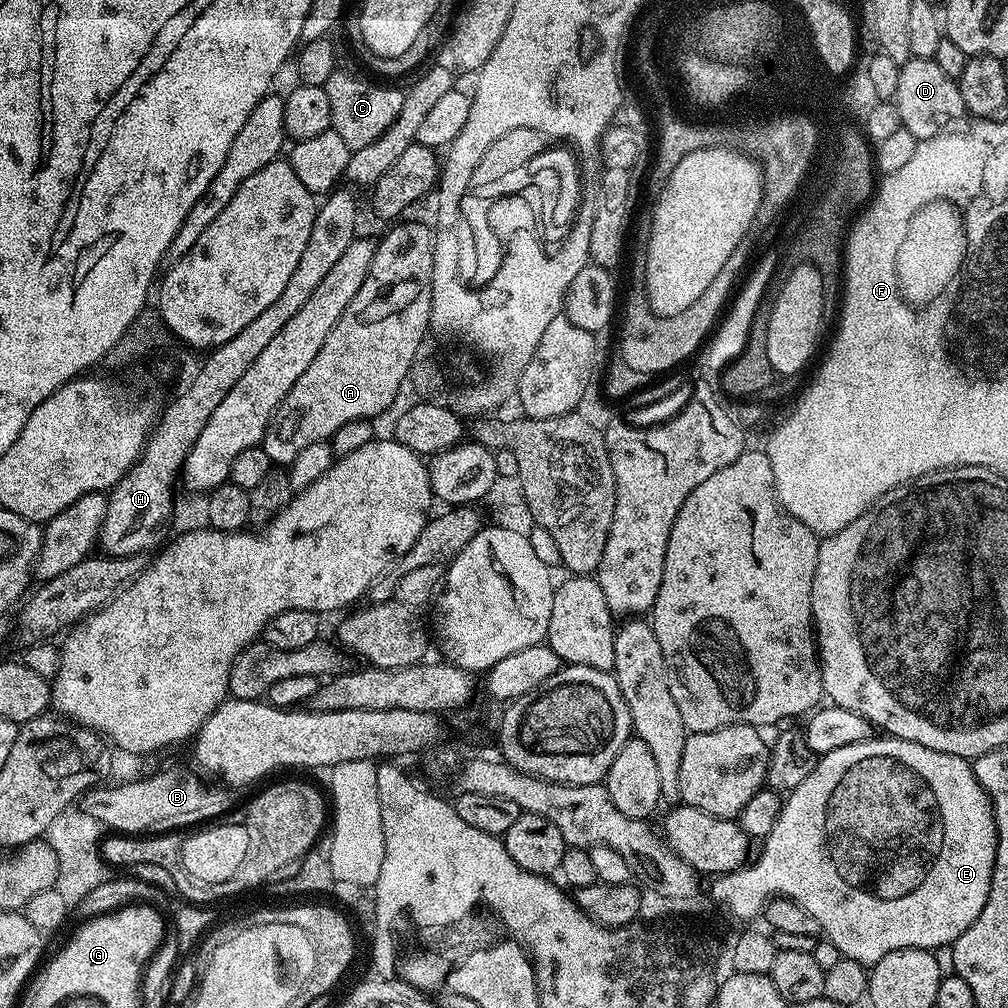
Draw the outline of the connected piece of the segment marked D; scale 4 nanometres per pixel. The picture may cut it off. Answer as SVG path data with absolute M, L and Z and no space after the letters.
M913 58L900 65L898 90L894 97L894 103L898 108L898 114L901 115L903 127L910 130L910 134L914 134L917 142L939 136L949 126L955 125L952 123L966 112L959 83L951 80L942 71L942 66L936 64L935 59L918 60Z

